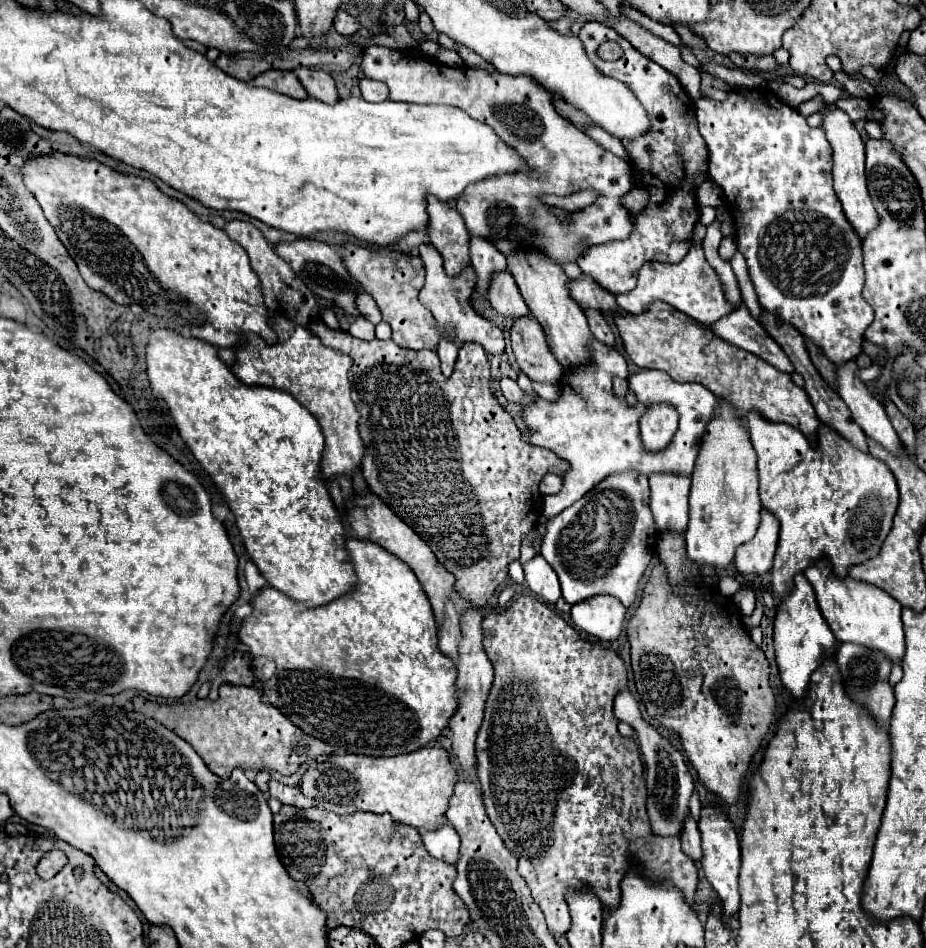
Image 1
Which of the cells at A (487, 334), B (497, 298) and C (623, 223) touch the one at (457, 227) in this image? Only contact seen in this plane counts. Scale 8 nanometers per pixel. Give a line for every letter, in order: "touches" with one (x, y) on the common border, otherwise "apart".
A: touches (443, 263)
B: apart
C: touches (462, 218)

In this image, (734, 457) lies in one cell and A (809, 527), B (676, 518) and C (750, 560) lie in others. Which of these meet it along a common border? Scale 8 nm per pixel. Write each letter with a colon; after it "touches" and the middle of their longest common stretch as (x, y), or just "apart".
A: touches (756, 460)
B: touches (688, 504)
C: touches (748, 540)

